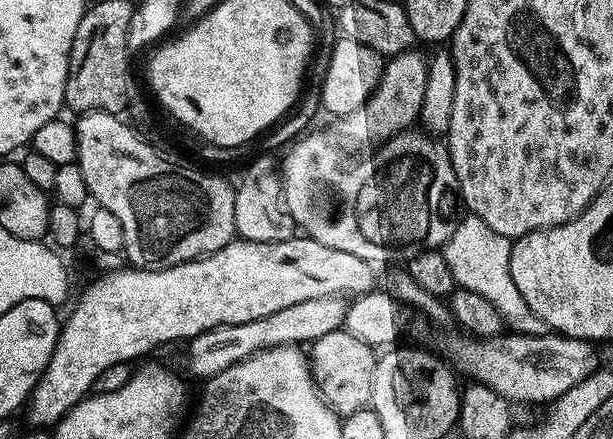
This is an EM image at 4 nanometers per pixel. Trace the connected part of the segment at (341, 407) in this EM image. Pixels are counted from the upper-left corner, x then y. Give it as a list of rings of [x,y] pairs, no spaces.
[[[345,327],[316,338],[309,345],[310,372],[314,375],[314,384],[324,402],[340,418],[356,414],[356,410],[367,407],[372,398],[372,382],[376,374],[378,356],[375,345],[362,342],[360,338],[348,334]]]

